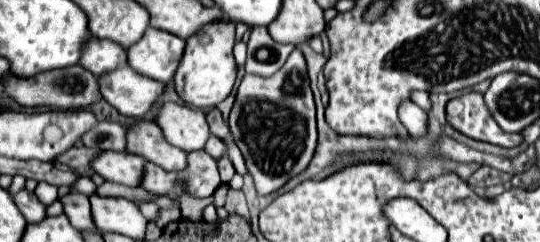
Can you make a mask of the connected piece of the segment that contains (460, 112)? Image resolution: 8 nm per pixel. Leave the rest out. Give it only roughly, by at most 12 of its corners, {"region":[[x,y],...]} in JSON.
{"region":[[470,92],[450,100],[446,114],[456,130],[474,140],[518,146],[482,100]]}

